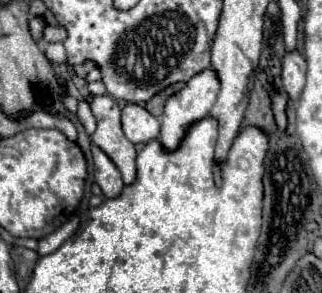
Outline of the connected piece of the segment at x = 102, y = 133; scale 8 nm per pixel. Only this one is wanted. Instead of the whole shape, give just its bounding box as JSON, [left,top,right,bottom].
[91,95,137,185]

